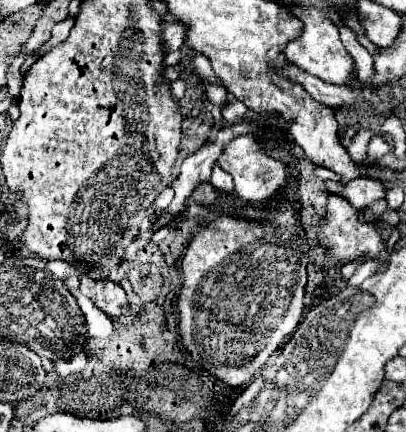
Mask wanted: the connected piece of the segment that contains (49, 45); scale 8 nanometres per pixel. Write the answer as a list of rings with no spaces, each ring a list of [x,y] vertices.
[[[63,19],[63,21],[59,21],[53,29],[51,29],[51,39],[37,51],[39,55],[45,55],[47,51],[51,51],[55,45],[59,45],[61,41],[65,41],[67,39],[67,35],[69,35],[69,31],[71,31],[71,27],[73,27],[73,23],[75,23],[75,19]]]

